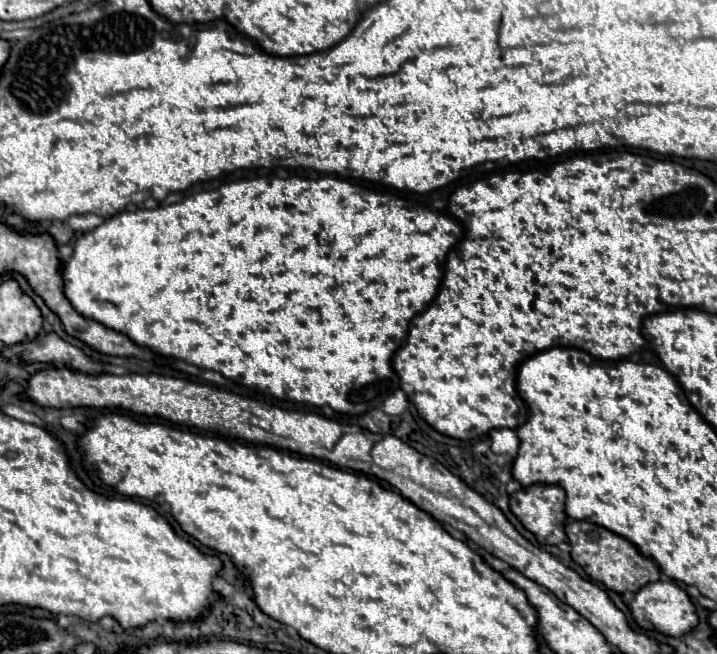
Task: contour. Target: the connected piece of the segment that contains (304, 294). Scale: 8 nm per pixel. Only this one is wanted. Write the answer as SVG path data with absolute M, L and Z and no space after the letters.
M242 167L238 171L226 171L216 179L202 179L202 187L194 193L184 193L184 197L178 195L176 199L178 201L158 205L156 209L116 213L100 227L82 233L82 237L76 239L74 255L66 263L62 275L64 293L80 315L96 319L104 327L120 331L134 343L146 345L160 355L218 371L236 383L268 391L280 399L310 403L316 407L328 405L336 413L368 413L378 409L378 405L400 389L400 379L392 369L392 355L408 337L410 319L434 301L444 277L444 255L462 241L462 225L454 217L389 193L363 188L348 179L308 177L308 169L304 167Z

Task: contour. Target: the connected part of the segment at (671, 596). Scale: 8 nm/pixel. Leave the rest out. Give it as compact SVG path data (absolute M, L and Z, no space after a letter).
M654 581L654 583L648 583L644 585L630 601L628 601L628 609L632 613L632 619L636 622L638 627L645 631L661 632L666 637L678 637L678 635L684 635L688 633L696 623L698 623L698 617L696 617L696 609L694 605L690 603L690 597L688 593L680 587L680 585L674 585L670 581Z

